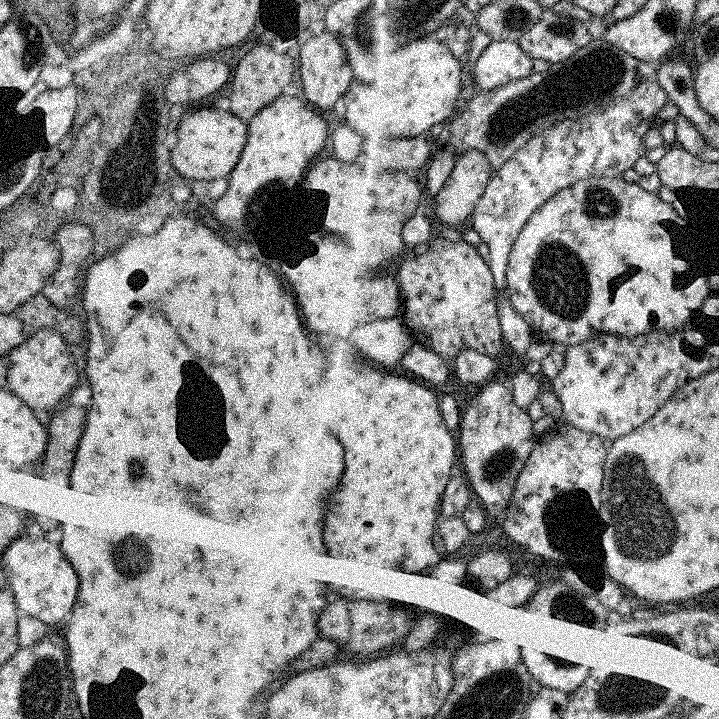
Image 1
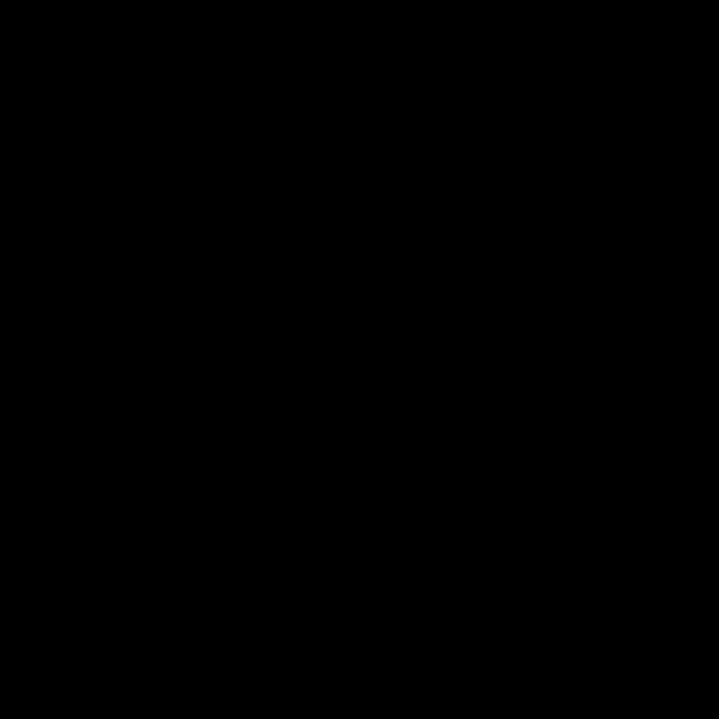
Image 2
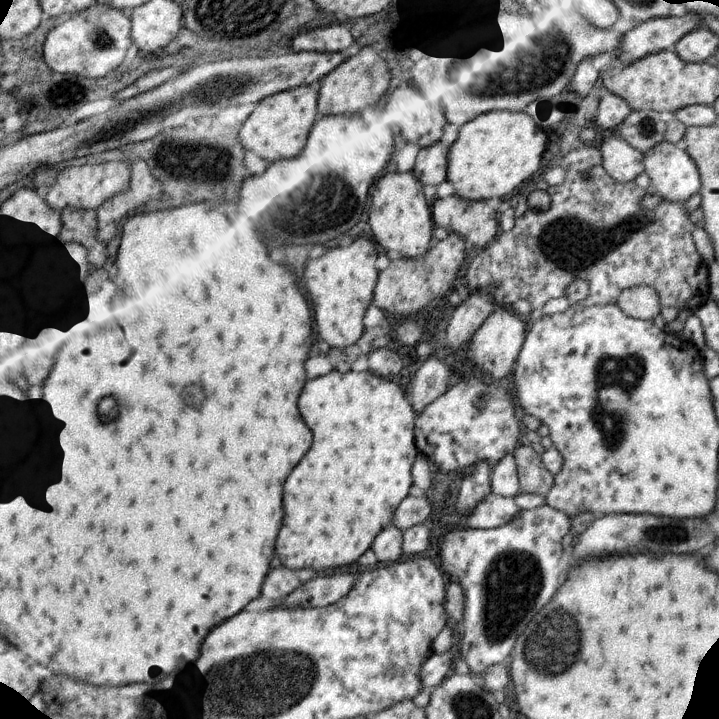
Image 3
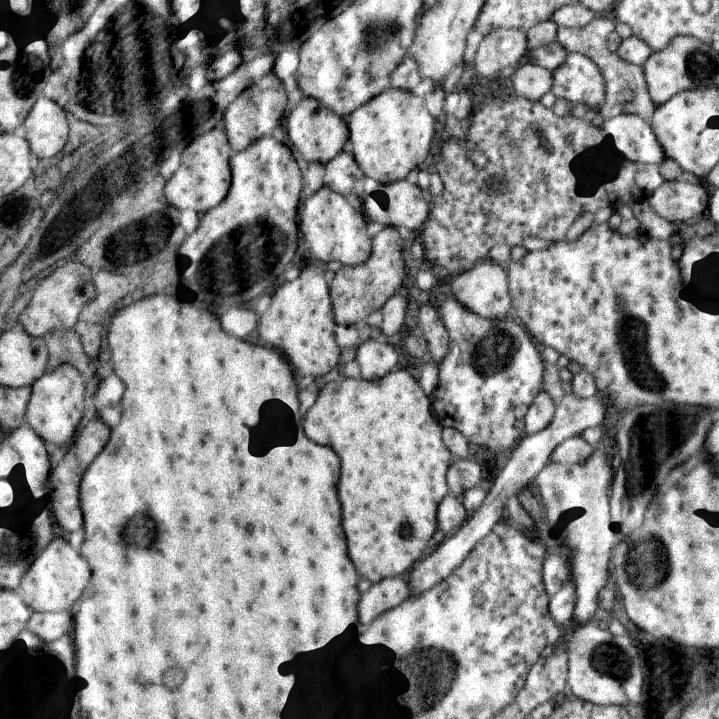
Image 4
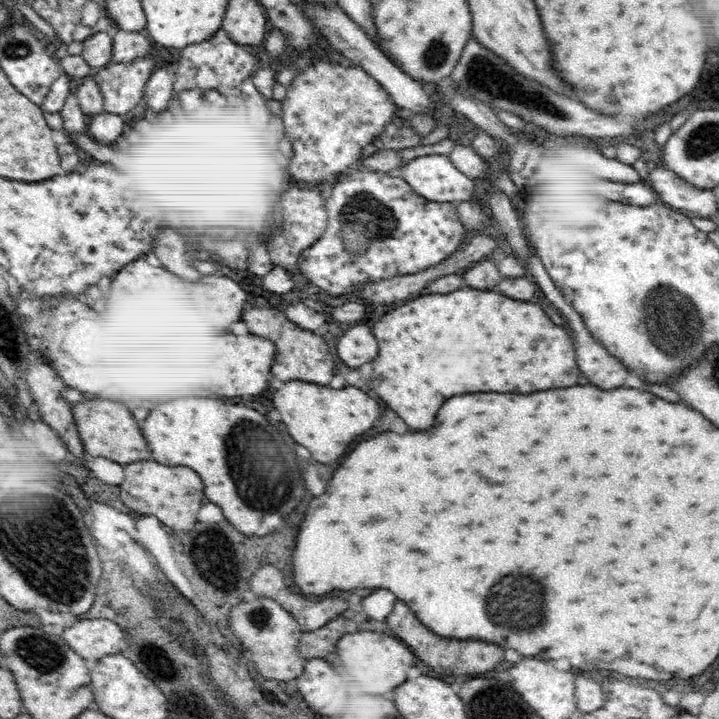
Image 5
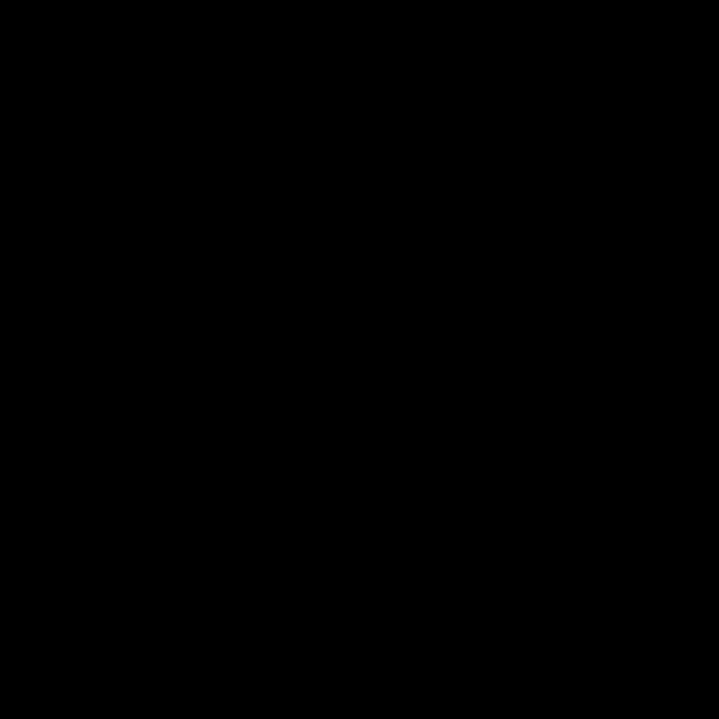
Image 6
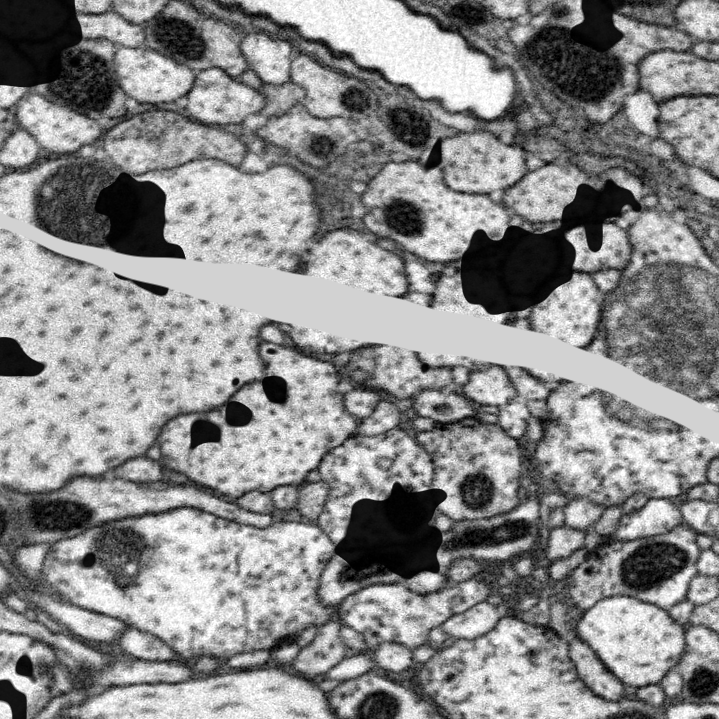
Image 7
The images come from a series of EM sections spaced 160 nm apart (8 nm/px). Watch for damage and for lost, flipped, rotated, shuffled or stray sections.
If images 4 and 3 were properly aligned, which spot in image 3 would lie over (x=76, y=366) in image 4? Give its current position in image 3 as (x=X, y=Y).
(x=88, y=260)

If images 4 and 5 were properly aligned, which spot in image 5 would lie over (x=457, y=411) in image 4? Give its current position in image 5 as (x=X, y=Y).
(x=423, y=270)

